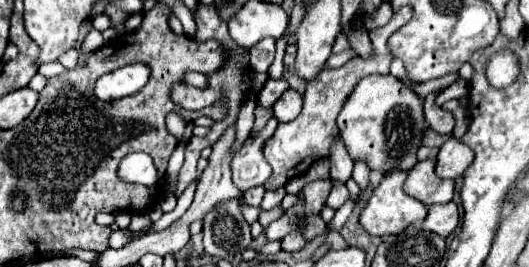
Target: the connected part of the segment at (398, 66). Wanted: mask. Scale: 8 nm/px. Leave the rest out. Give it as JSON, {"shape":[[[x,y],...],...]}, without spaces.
{"shape":[[[393,59],[390,65],[390,74],[399,80],[410,83],[411,85],[420,84],[419,82],[415,82],[409,79],[404,64],[400,59]]]}

